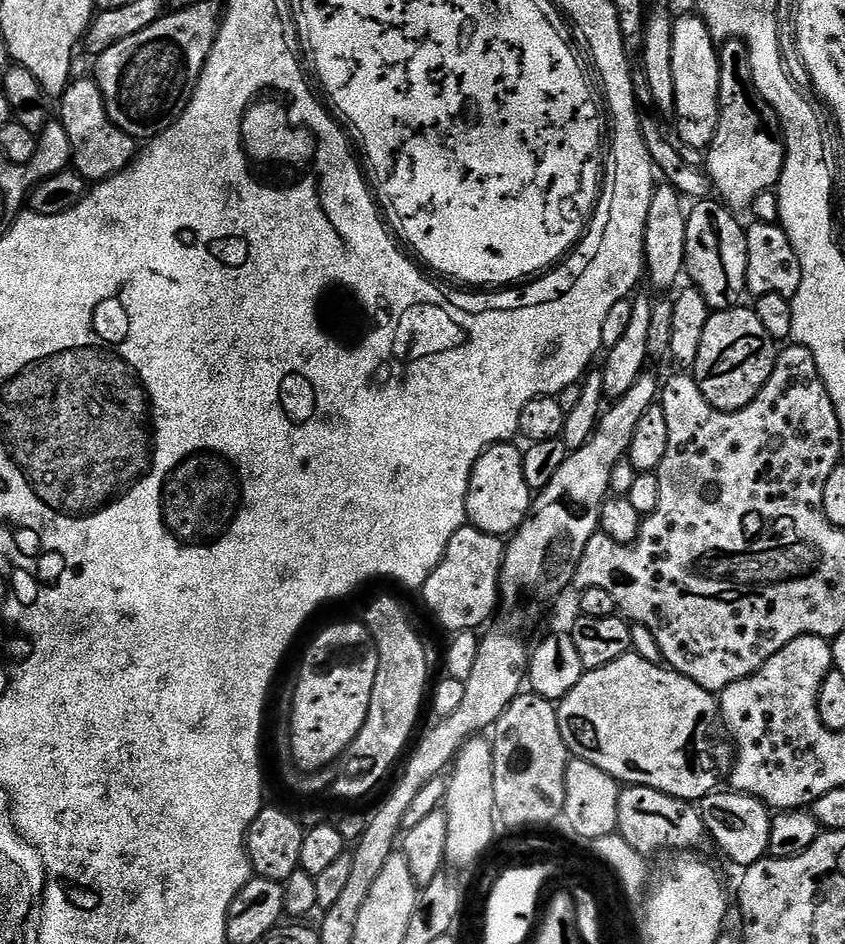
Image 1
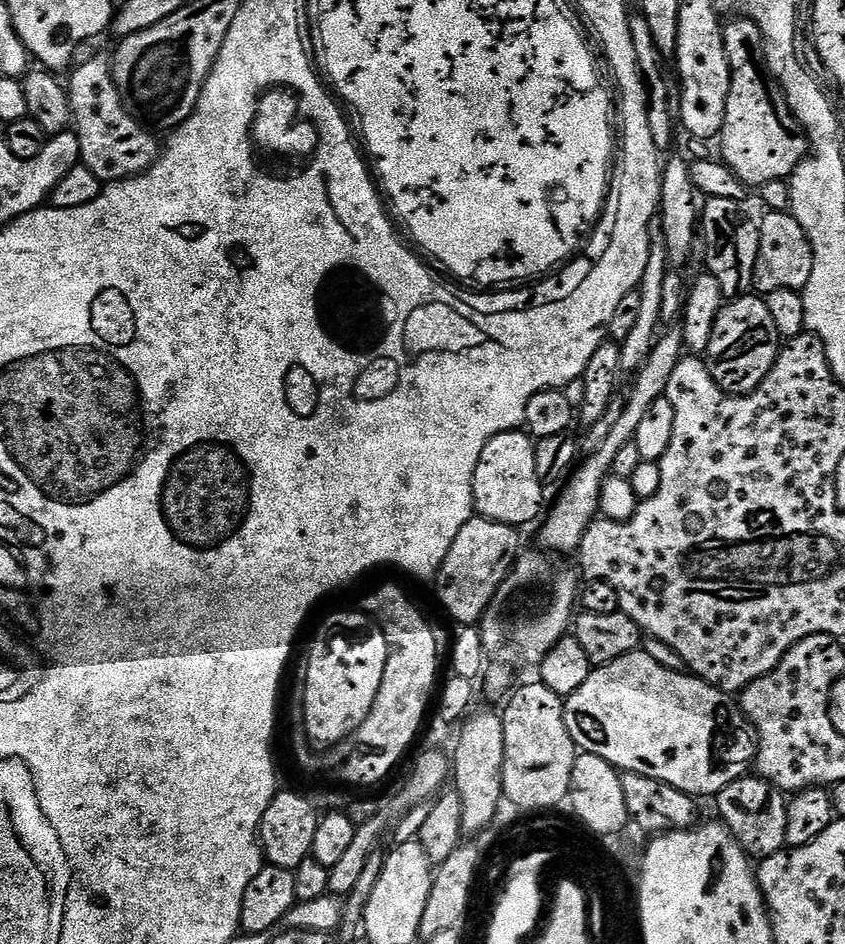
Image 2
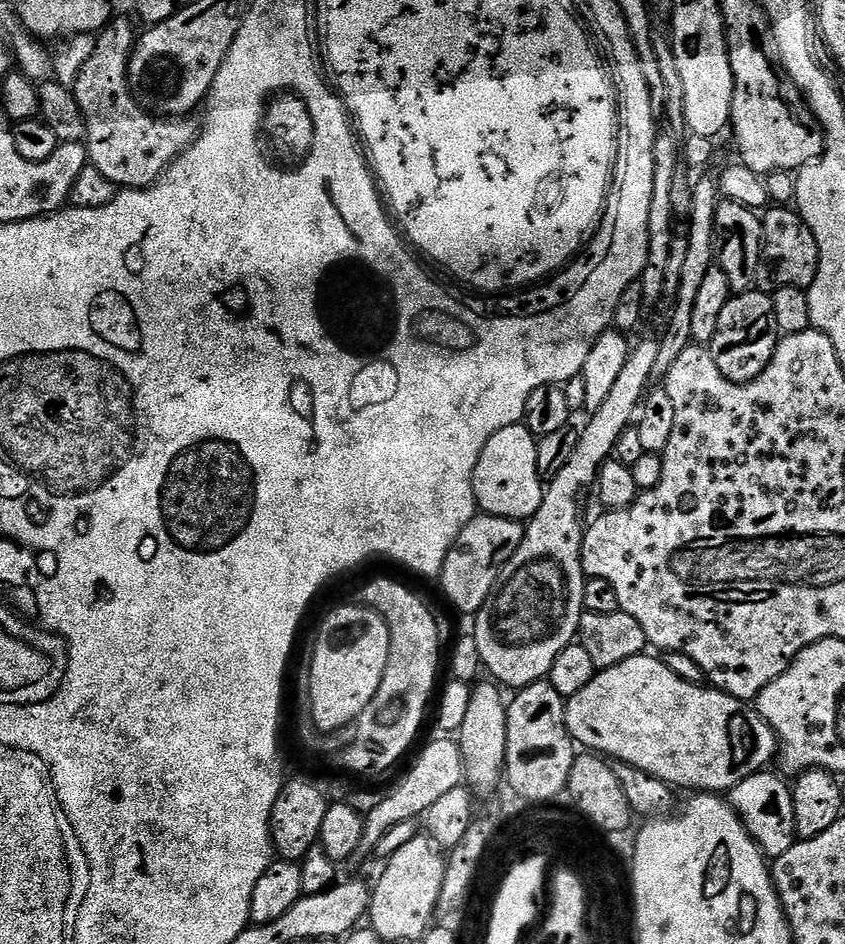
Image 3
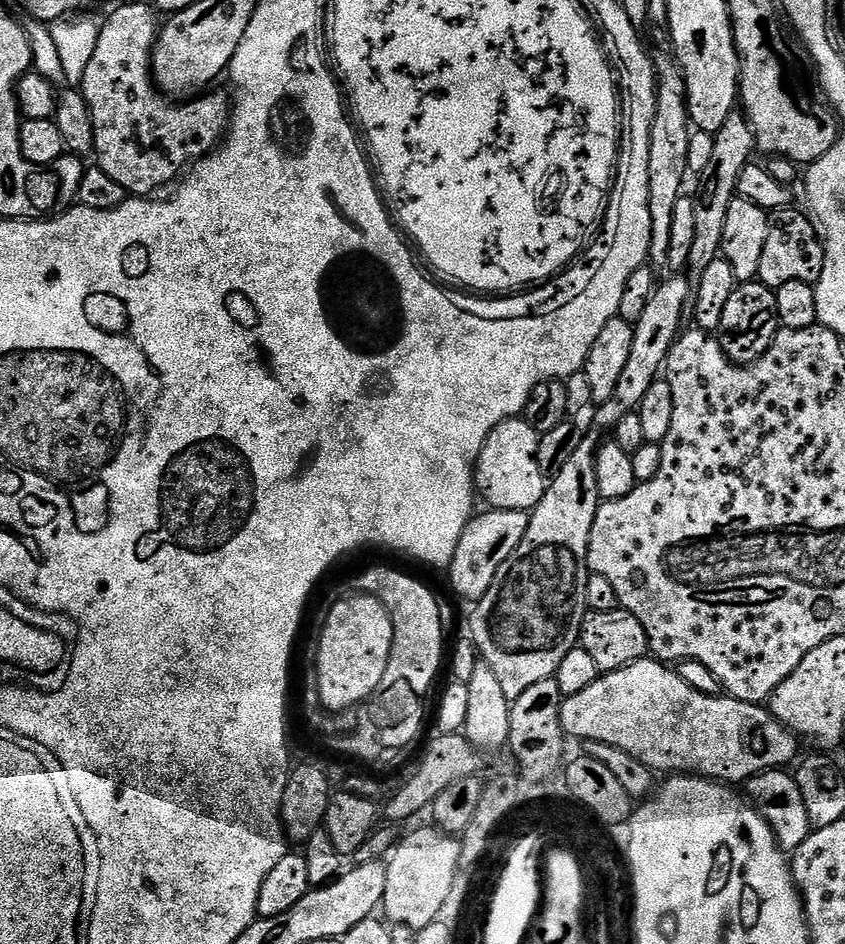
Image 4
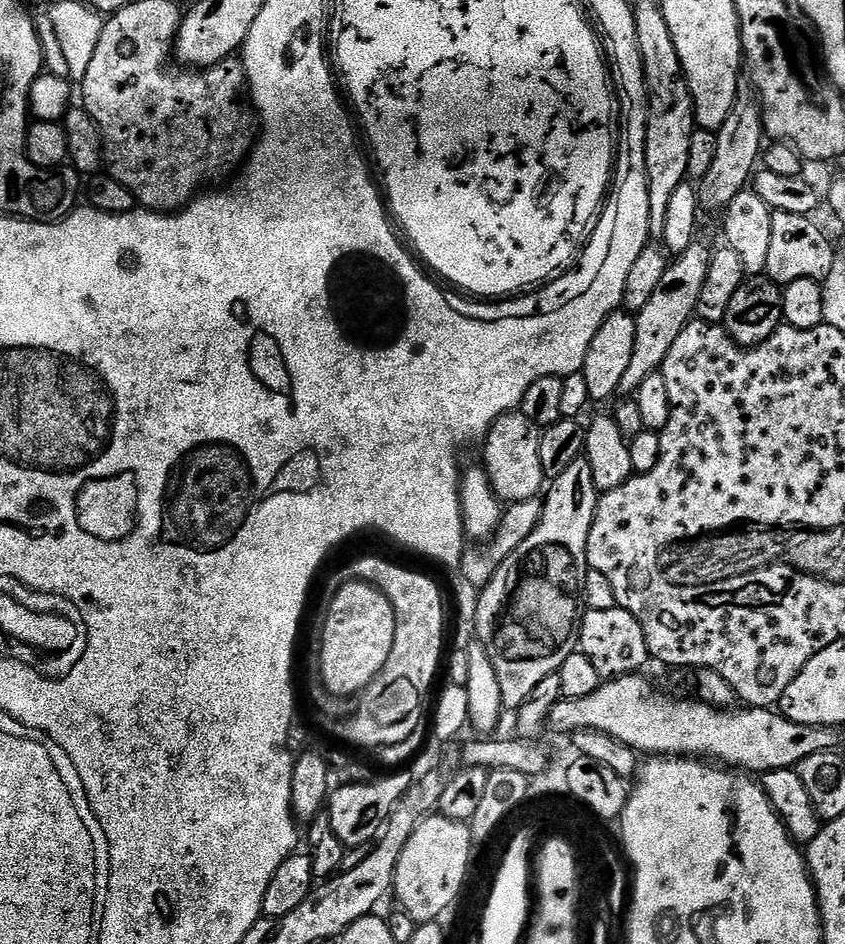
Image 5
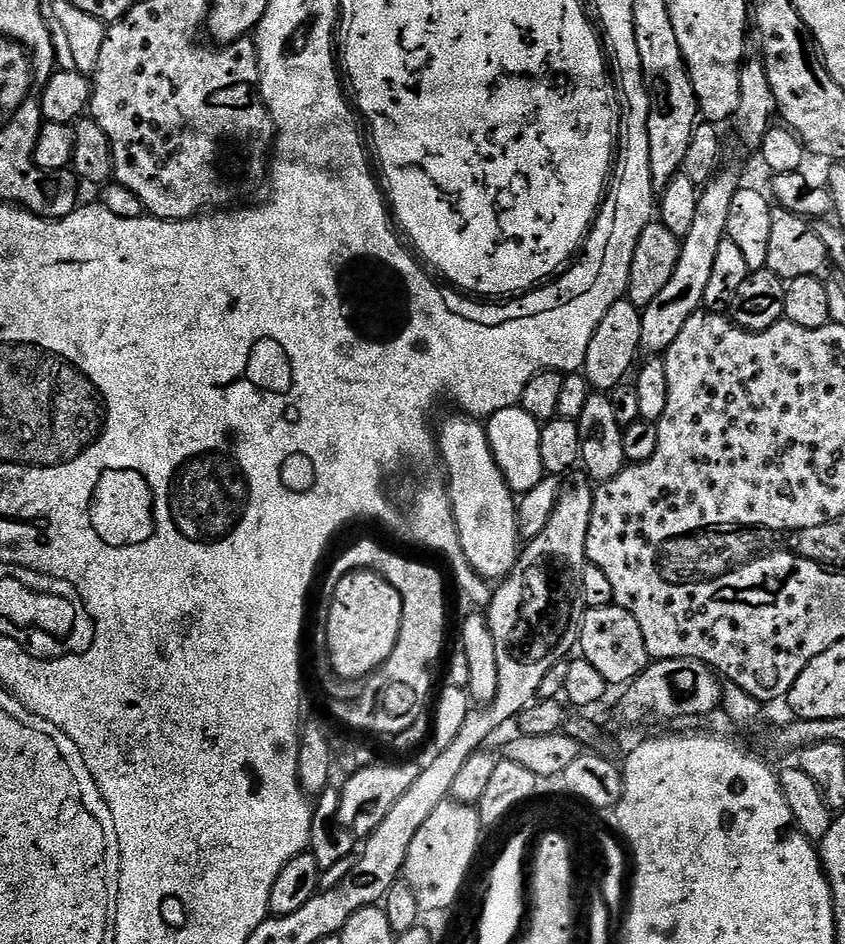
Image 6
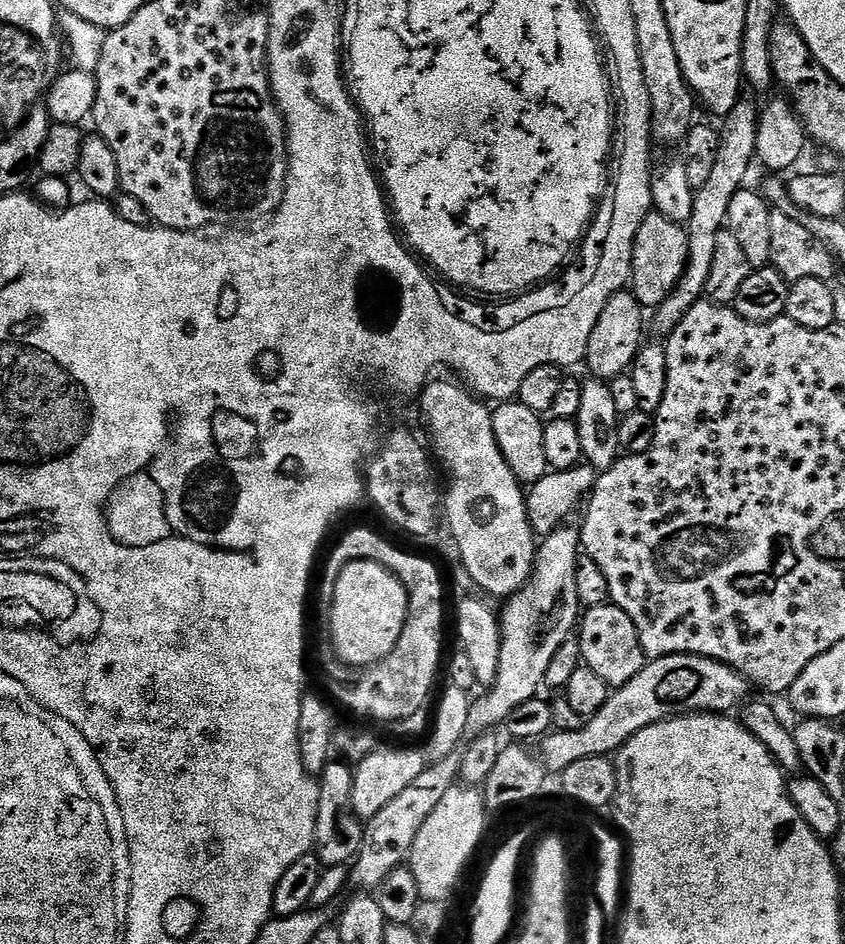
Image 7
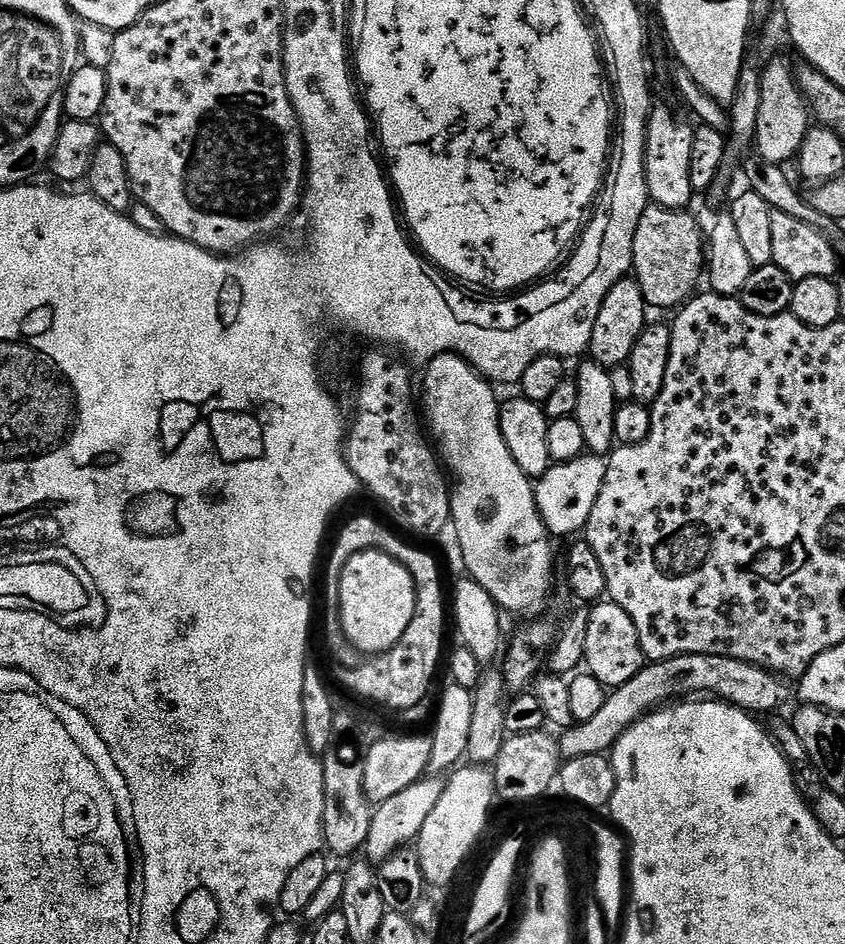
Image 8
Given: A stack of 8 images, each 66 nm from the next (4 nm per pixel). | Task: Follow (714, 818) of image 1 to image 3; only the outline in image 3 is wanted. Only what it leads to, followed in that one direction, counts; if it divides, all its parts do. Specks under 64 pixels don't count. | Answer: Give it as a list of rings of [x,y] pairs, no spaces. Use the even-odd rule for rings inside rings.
[[[772,770],[756,772],[750,778],[738,782],[738,786],[734,786],[726,796],[728,803],[740,816],[740,821],[744,823],[746,830],[754,838],[756,845],[768,858],[786,854],[790,846],[798,843],[794,822],[794,798],[789,781],[779,780],[784,778],[773,772]]]

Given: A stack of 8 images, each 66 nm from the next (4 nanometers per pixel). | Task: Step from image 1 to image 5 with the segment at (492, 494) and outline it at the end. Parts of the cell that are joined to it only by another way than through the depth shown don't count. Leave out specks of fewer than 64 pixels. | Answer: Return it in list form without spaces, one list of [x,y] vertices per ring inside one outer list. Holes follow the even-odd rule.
[[[519,410],[507,412],[488,429],[488,435],[482,444],[482,467],[488,475],[490,486],[496,491],[497,498],[505,505],[535,500],[545,487],[546,477],[542,470],[542,458],[538,458],[540,433],[541,429],[532,424],[530,418],[526,418]]]

